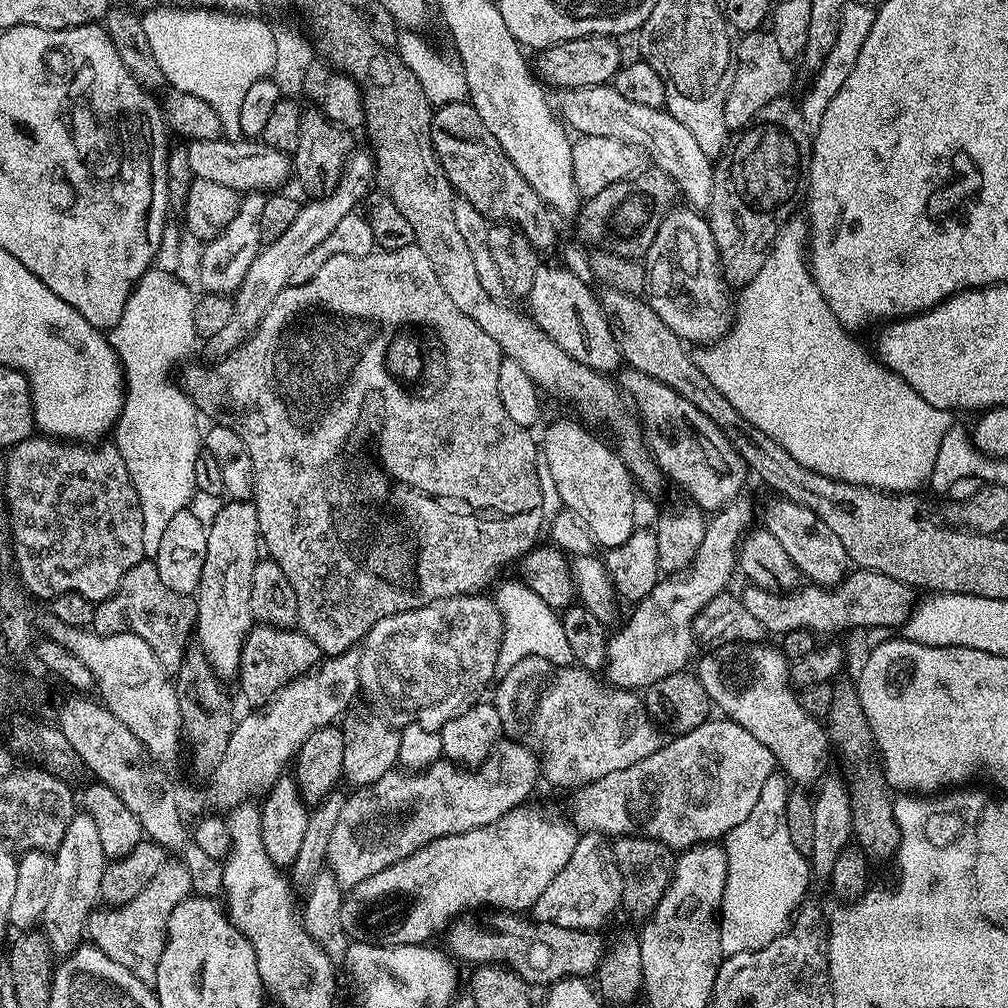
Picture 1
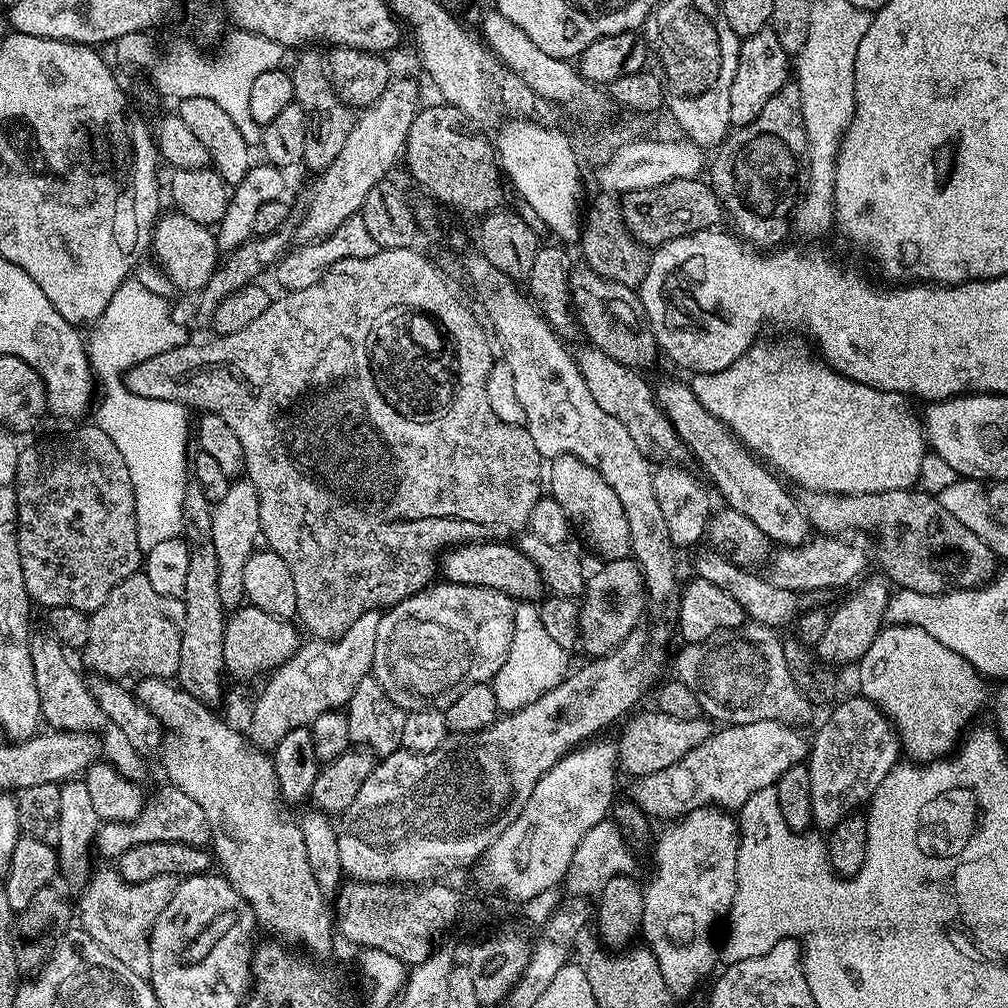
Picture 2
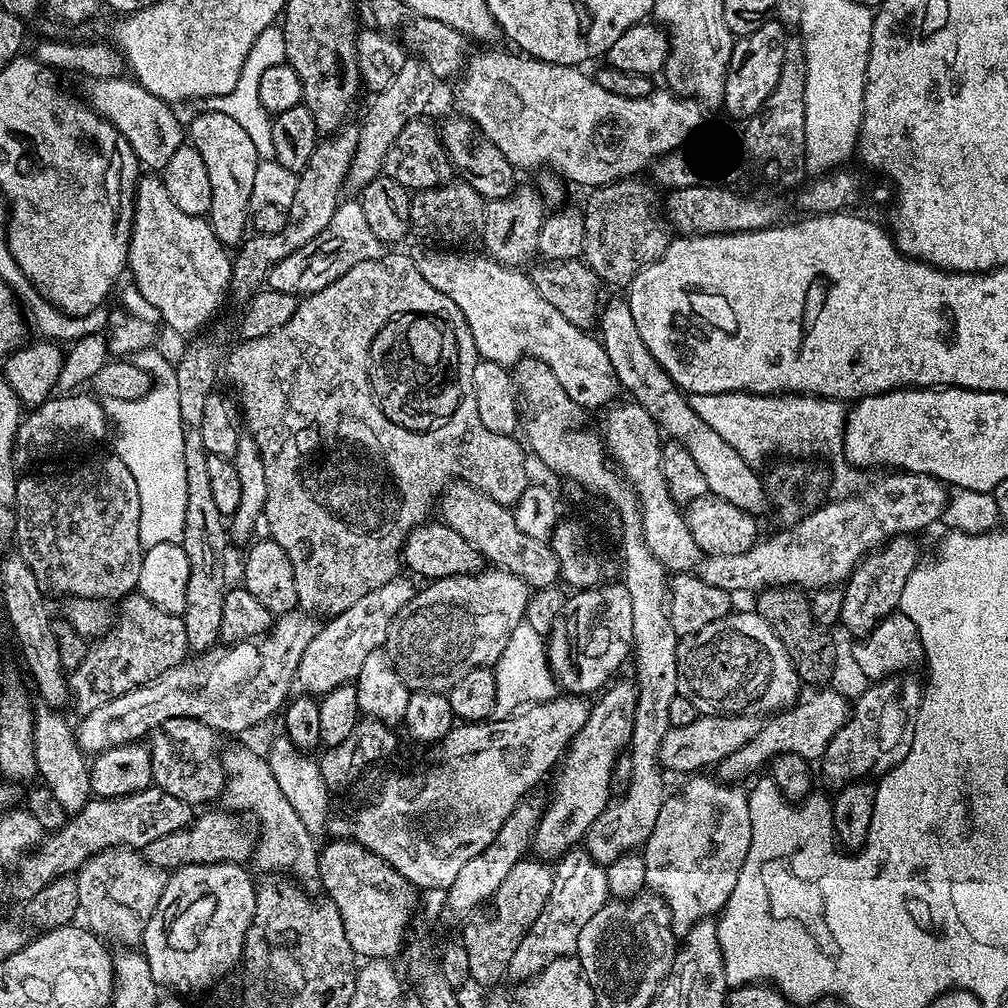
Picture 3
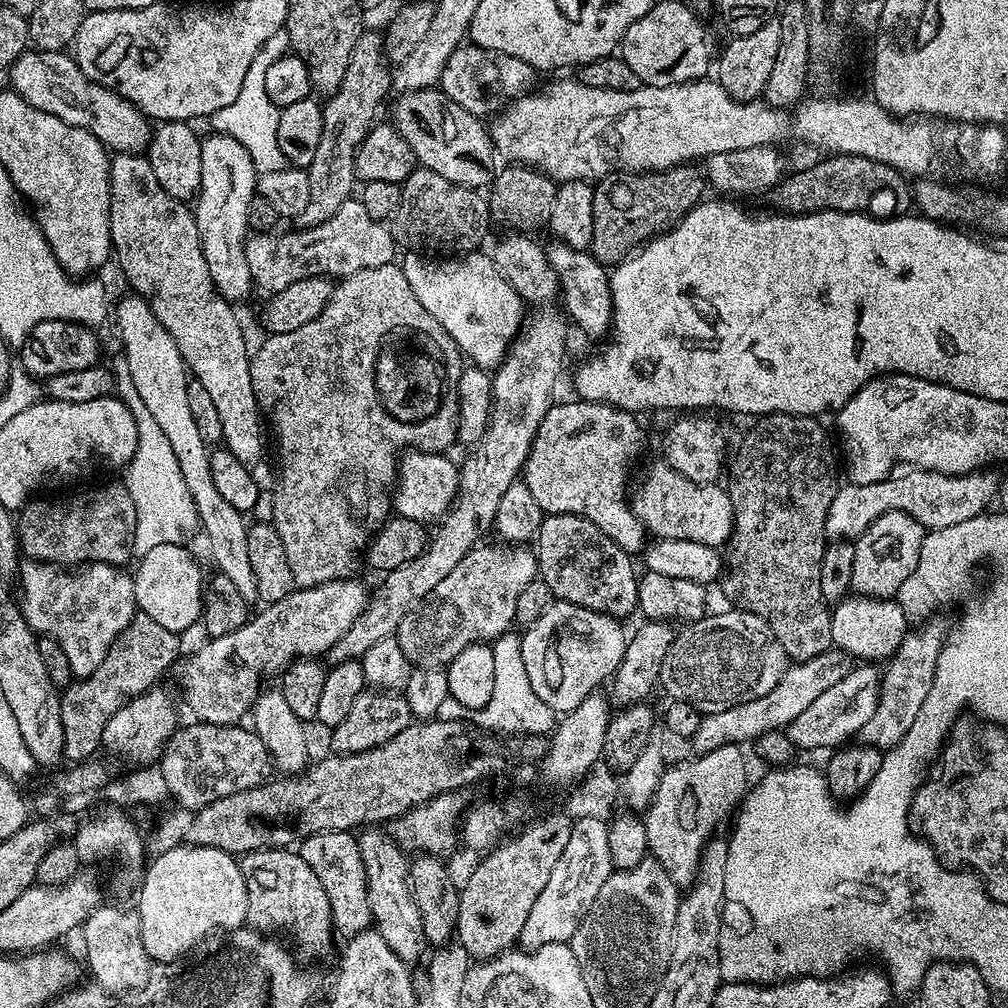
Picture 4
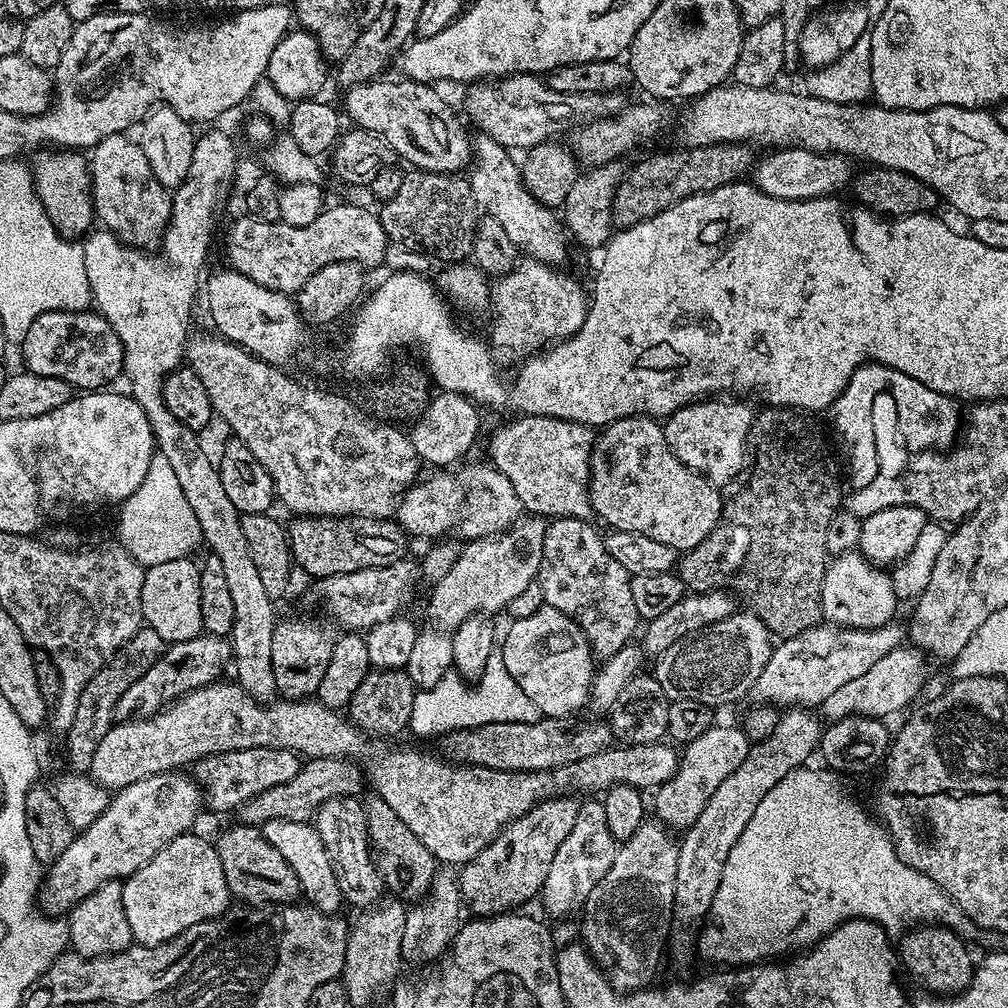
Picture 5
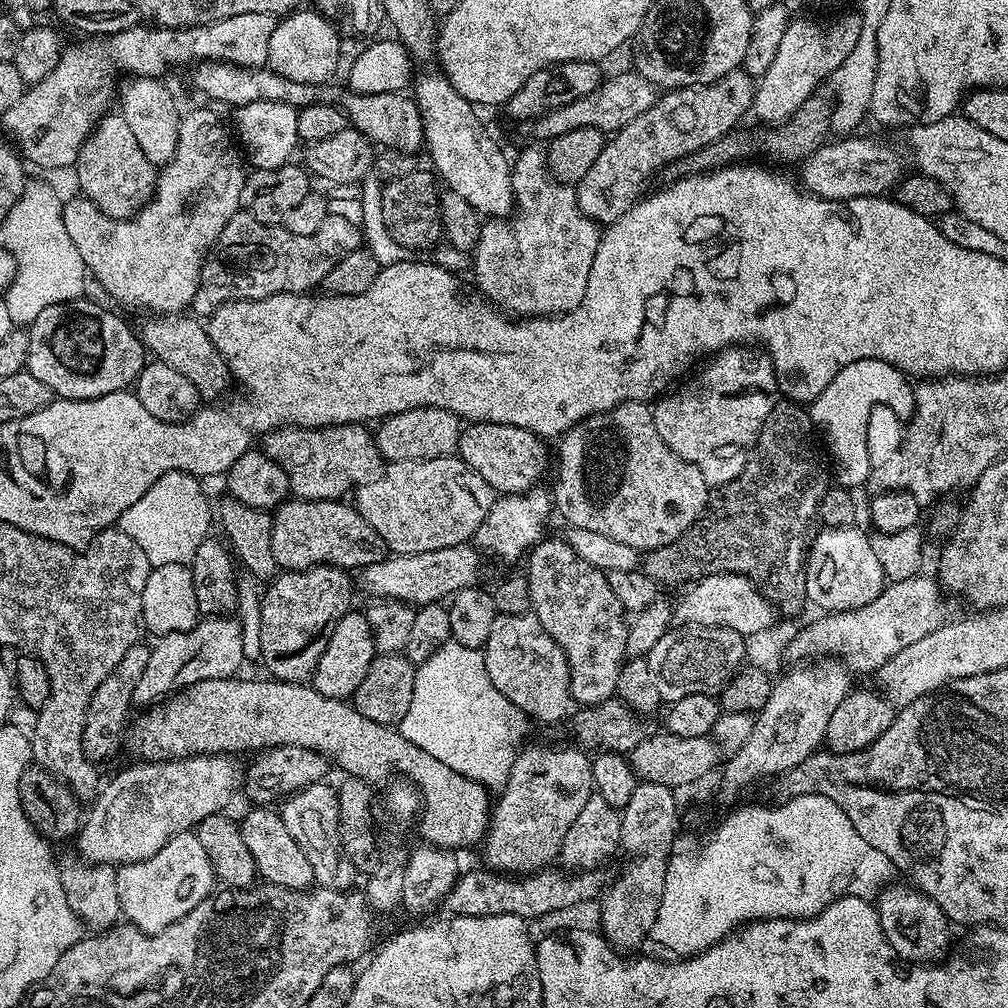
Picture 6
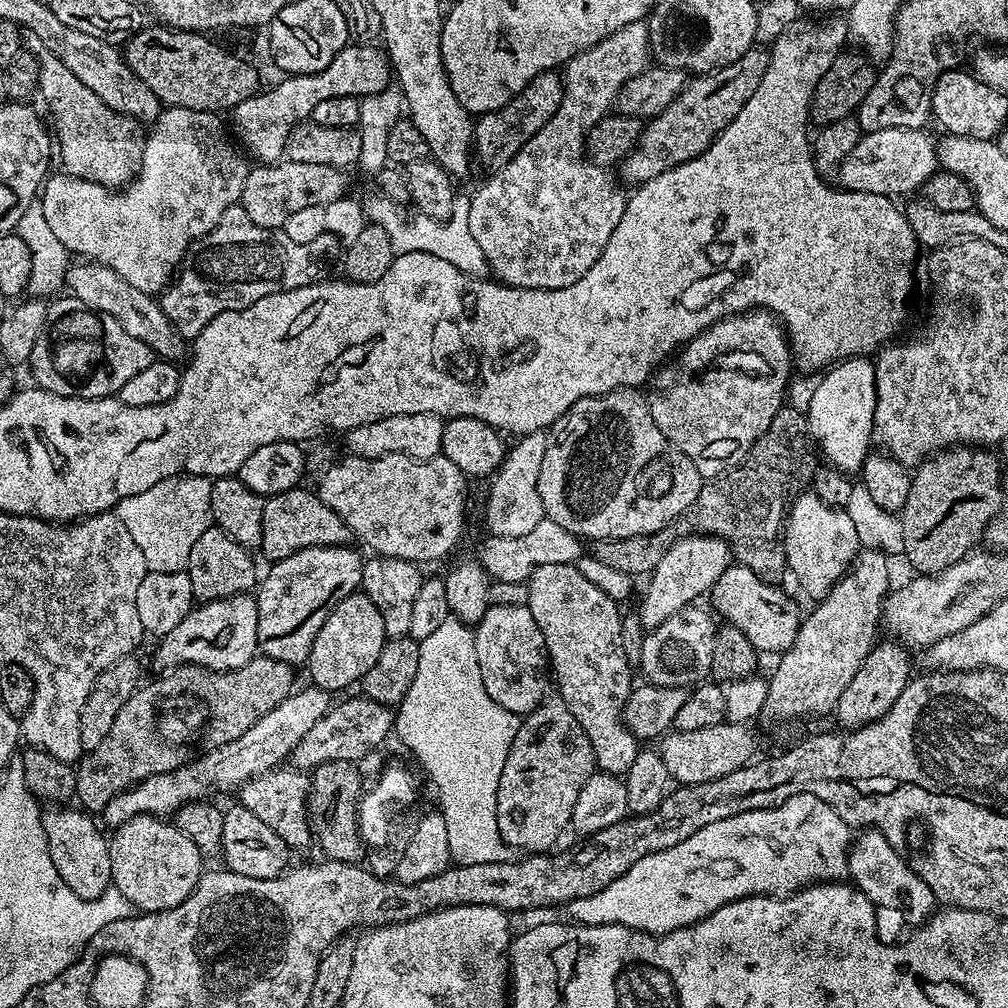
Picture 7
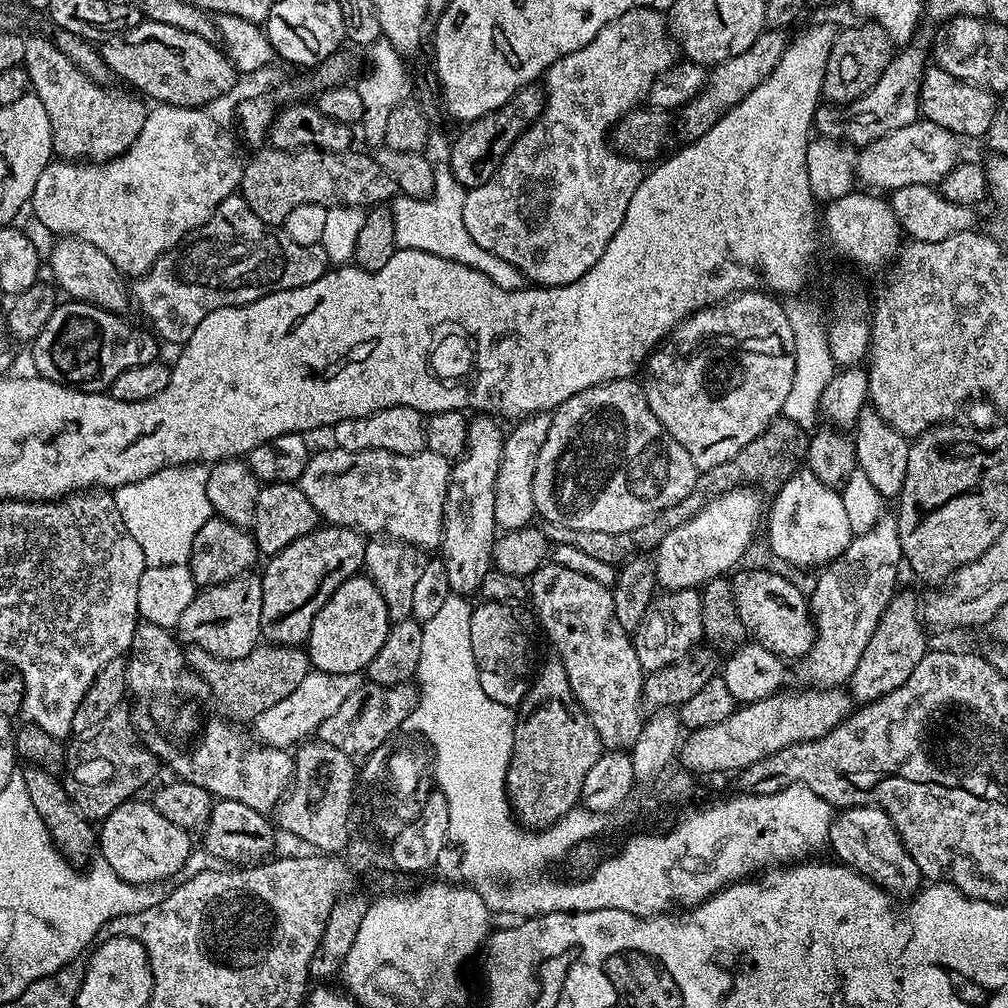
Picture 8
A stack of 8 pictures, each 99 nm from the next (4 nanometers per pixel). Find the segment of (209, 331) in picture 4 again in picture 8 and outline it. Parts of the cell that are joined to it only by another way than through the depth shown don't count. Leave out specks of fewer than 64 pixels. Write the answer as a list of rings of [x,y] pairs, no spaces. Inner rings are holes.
[[[24,36],[26,58],[23,68],[28,71],[31,91],[46,106],[50,114],[52,147],[62,160],[73,162],[103,162],[121,156],[135,142],[150,111],[139,95],[111,92],[99,80],[92,80],[51,39],[44,36]]]

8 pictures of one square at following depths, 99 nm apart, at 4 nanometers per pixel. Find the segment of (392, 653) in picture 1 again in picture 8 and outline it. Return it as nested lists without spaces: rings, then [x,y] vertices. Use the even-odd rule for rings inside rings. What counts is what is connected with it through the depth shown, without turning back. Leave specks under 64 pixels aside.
[[[539,412],[515,421],[507,429],[494,482],[494,518],[497,529],[526,528],[533,523],[532,516],[537,515],[534,506],[534,470],[538,467],[538,450],[542,450],[542,442],[546,442],[546,434],[550,434],[551,421],[549,413]]]

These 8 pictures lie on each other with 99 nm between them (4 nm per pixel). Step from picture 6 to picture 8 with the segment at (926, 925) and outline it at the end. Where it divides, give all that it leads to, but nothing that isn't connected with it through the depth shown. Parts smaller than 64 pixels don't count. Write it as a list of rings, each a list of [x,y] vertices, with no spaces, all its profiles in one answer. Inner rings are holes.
[[[858,806],[837,811],[828,828],[828,844],[837,861],[846,868],[852,868],[860,875],[868,877],[889,897],[911,898],[920,891],[922,877],[914,858],[900,840],[892,819],[876,806]]]

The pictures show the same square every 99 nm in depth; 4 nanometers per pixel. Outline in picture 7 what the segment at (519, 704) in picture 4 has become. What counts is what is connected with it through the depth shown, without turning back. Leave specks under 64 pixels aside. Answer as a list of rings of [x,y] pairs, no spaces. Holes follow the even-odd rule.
[[[449,618],[430,634],[430,638],[419,641],[420,649],[418,650],[418,672],[414,677],[413,685],[405,694],[404,700],[401,701],[394,712],[394,736],[401,740],[414,755],[420,759],[422,767],[428,771],[433,782],[440,787],[440,804],[442,815],[446,822],[446,831],[449,835],[449,854],[456,864],[485,864],[494,862],[498,859],[496,844],[501,843],[500,831],[496,825],[496,795],[498,794],[498,778],[502,778],[502,766],[506,766],[506,754],[514,742],[516,732],[520,729],[520,720],[518,716],[511,713],[510,710],[504,709],[498,702],[491,700],[487,696],[486,687],[483,685],[482,673],[478,664],[478,651],[475,649],[475,631],[469,625],[463,624],[461,620]]]

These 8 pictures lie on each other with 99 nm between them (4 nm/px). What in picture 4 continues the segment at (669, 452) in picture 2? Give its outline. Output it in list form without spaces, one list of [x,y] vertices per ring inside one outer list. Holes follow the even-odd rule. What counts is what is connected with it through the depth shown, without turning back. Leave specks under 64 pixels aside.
[[[477,250],[459,258],[444,258],[439,264],[436,261],[439,259],[419,252],[408,252],[402,260],[402,267],[418,302],[428,314],[442,322],[450,338],[454,338],[457,349],[463,355],[465,352],[475,367],[495,370],[512,347],[512,341],[522,331],[526,304],[496,268],[493,257],[488,254],[483,256],[482,253]]]

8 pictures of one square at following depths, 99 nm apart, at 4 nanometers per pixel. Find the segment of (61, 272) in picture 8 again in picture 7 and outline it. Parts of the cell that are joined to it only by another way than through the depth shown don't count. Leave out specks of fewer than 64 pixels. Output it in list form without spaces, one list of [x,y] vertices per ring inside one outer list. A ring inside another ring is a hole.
[[[72,262],[68,266],[66,288],[95,312],[110,314],[110,318],[114,318],[114,322],[118,322],[126,334],[138,338],[138,342],[146,342],[146,346],[150,346],[150,350],[159,359],[173,362],[180,362],[183,356],[185,359],[186,341],[176,333],[175,326],[166,318],[159,303],[149,293],[138,290],[138,286],[130,286],[122,274],[114,274],[114,270],[108,266],[95,262]]]

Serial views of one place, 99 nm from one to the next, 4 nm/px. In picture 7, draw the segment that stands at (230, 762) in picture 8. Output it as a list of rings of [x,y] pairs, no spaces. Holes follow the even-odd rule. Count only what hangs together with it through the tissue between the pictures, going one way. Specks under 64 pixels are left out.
[[[279,766],[255,776],[239,789],[241,807],[257,815],[270,830],[282,838],[285,847],[304,848],[313,843],[314,832],[308,809],[311,779],[307,773],[290,766]]]

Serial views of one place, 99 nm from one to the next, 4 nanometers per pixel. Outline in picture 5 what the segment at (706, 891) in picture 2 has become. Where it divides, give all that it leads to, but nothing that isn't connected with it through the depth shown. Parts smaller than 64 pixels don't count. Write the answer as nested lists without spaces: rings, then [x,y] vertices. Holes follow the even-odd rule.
[[[713,726],[706,730],[706,734],[694,738],[694,742],[683,745],[679,753],[680,764],[676,767],[676,773],[670,777],[660,788],[655,789],[656,812],[655,819],[659,820],[669,830],[688,829],[714,790],[725,781],[726,777],[741,766],[746,758],[750,742],[746,738],[743,727],[720,728]]]

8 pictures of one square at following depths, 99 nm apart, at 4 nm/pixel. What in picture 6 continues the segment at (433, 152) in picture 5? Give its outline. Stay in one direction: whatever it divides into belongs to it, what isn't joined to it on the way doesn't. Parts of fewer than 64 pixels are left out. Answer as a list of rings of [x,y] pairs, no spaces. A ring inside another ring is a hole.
[[[201,61],[195,65],[194,84],[208,98],[230,104],[232,108],[249,105],[258,101],[284,101],[294,105],[297,110],[310,105],[326,104],[340,107],[351,127],[356,128],[373,143],[383,147],[402,149],[403,152],[417,153],[423,145],[423,120],[420,108],[415,101],[404,99],[397,92],[364,95],[346,89],[335,83],[310,84],[294,82],[283,78],[276,71],[265,66],[262,68],[244,68],[236,64],[220,61]]]

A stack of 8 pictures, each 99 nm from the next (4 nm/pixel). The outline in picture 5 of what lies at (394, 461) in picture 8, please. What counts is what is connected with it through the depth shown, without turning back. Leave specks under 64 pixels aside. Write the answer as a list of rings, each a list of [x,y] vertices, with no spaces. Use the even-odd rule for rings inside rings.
[[[489,463],[474,464],[472,466],[457,467],[455,470],[436,470],[433,476],[425,475],[423,479],[412,485],[398,501],[398,507],[394,513],[395,519],[398,521],[401,528],[408,533],[409,537],[416,538],[416,536],[436,536],[432,538],[448,538],[451,532],[457,532],[458,535],[462,536],[463,541],[478,540],[481,536],[491,536],[493,534],[499,534],[512,527],[517,520],[521,519],[522,513],[525,511],[522,502],[519,501],[518,494],[514,492],[514,486],[510,484],[510,479],[506,478],[505,474],[502,474],[498,469],[491,466]]]

